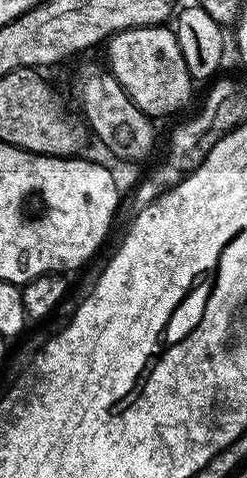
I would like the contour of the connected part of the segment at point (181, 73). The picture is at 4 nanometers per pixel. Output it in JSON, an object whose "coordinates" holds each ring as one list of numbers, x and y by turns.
{"coordinates":[[169,26,133,27,110,36,105,44,106,59,110,62,109,74,128,93,128,97,145,115,170,115,190,99,196,87,195,79,188,73,184,53,180,53,177,30]]}

